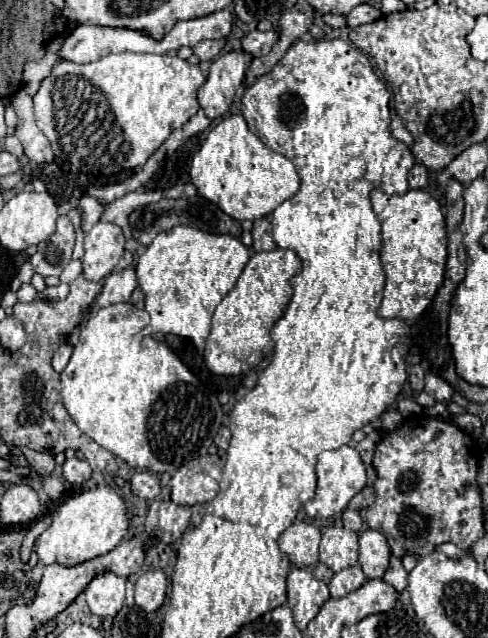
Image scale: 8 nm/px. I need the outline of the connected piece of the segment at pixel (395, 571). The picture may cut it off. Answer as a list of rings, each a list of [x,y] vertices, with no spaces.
[[[392,558],[392,560],[390,560],[390,566],[388,566],[386,574],[384,574],[384,580],[386,580],[390,586],[394,586],[396,592],[402,592],[402,590],[408,586],[408,572],[404,570],[402,560],[398,560],[398,558]]]

